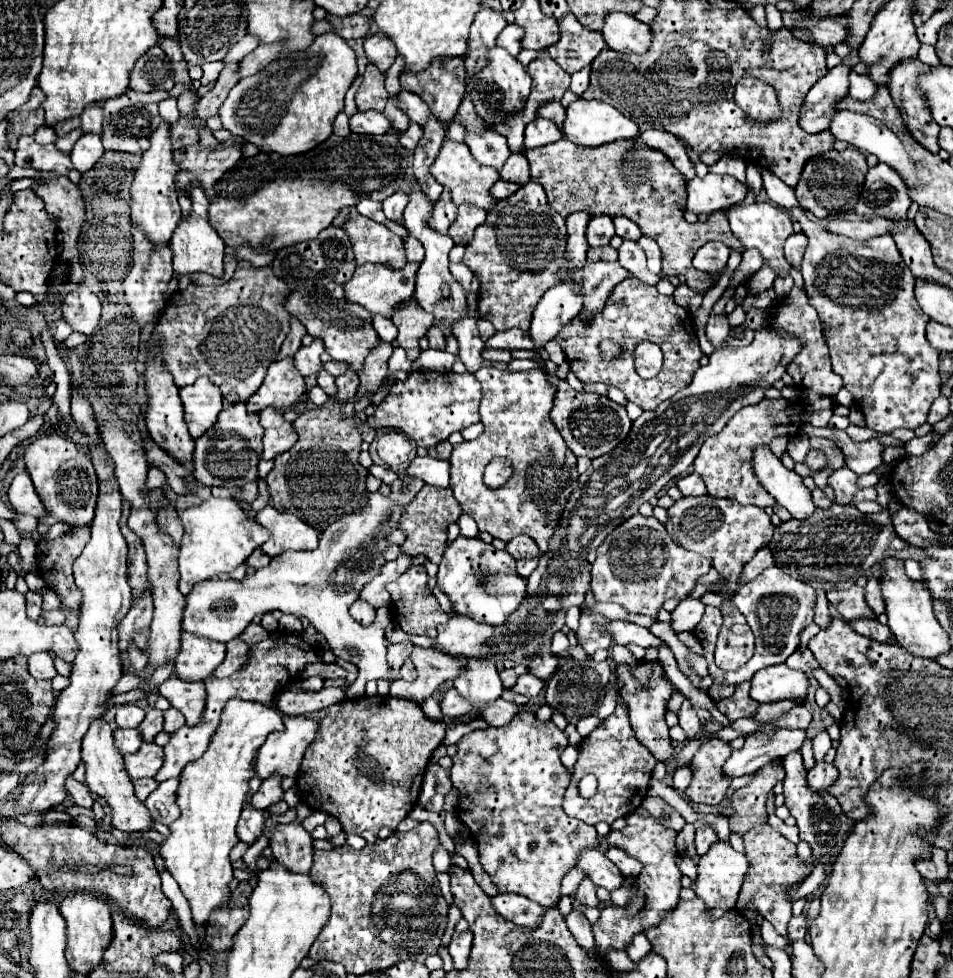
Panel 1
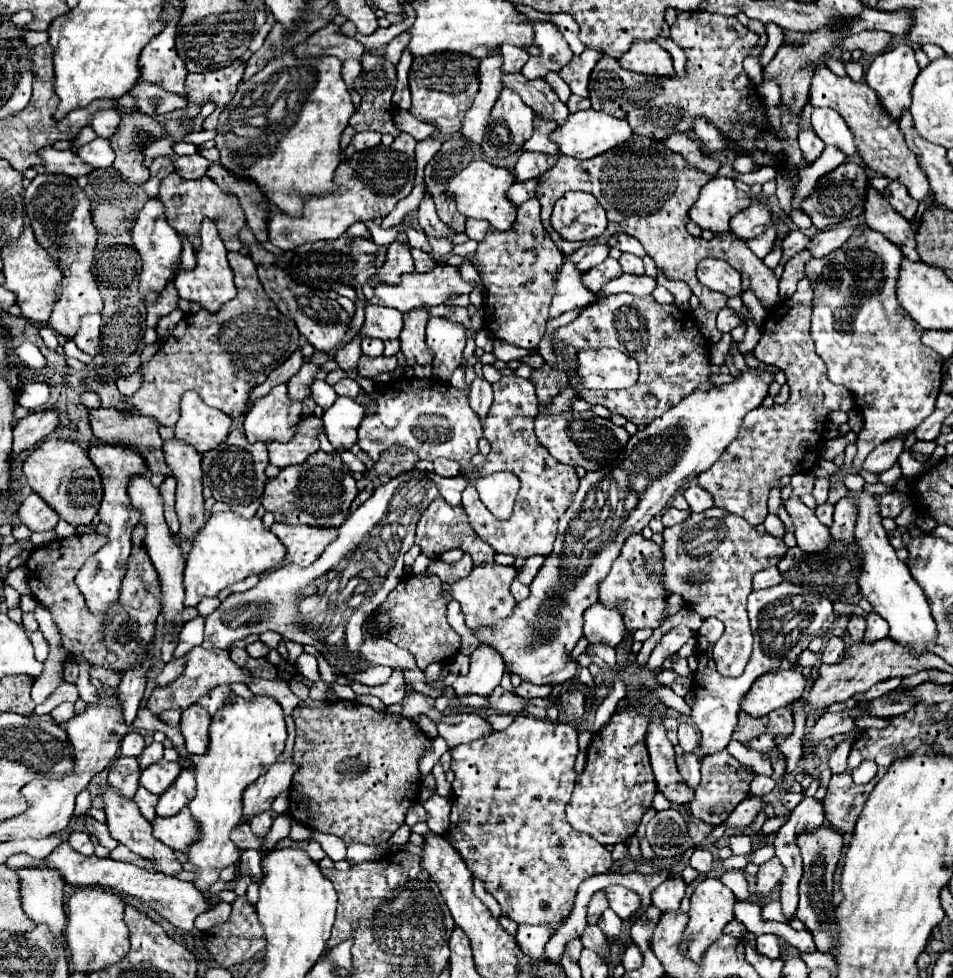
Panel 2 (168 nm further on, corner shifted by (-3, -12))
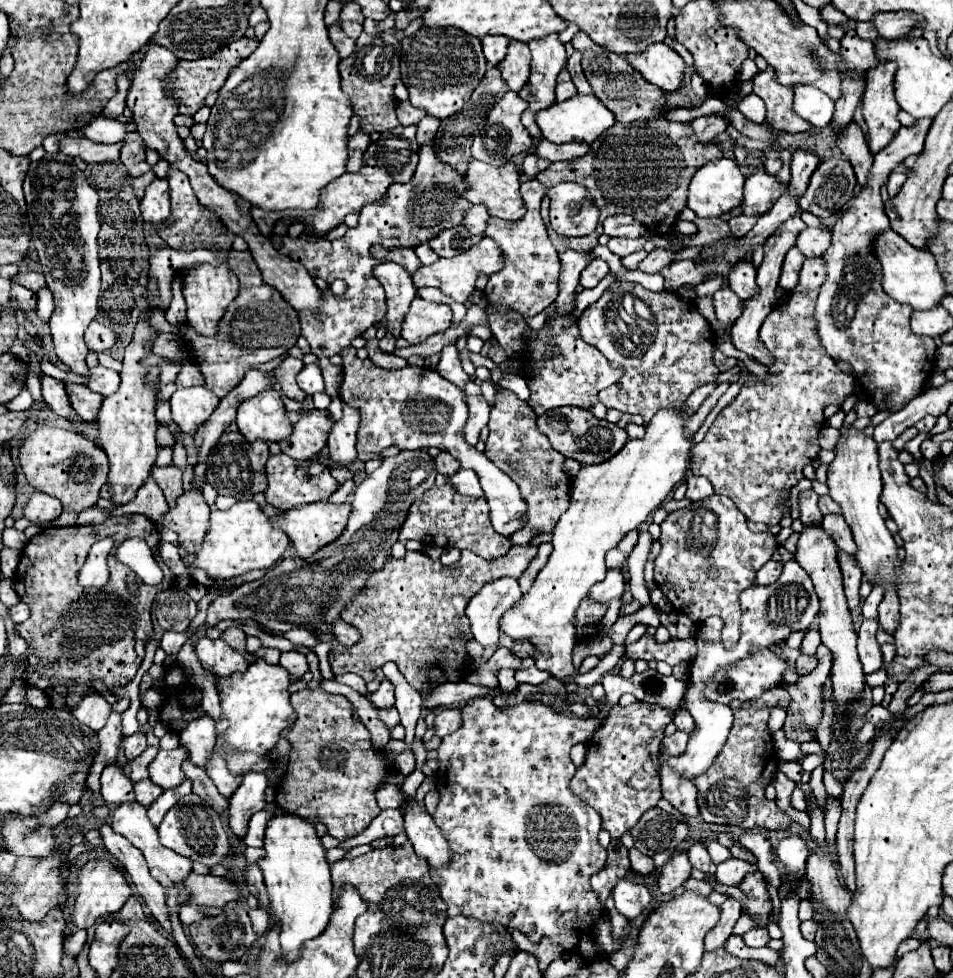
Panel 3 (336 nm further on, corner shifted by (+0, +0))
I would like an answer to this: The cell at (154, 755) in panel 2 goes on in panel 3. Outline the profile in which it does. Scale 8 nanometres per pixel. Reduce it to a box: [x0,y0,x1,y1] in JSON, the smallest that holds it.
[127,746,159,782]

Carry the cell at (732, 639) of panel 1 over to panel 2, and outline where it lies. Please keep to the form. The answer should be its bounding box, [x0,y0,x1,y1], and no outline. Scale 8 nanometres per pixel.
[662,508,788,676]

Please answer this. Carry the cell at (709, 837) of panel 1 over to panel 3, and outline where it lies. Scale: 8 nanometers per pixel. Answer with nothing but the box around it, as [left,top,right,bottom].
[687,842,711,872]

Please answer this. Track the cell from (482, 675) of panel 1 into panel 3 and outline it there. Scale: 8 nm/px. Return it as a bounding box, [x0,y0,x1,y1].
[467,578,521,648]

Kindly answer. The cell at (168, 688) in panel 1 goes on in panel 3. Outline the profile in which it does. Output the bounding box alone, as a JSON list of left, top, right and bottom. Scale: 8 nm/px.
[179,714,217,768]

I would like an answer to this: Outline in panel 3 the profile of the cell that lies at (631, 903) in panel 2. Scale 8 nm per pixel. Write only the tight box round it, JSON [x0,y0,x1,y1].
[613,878,651,920]

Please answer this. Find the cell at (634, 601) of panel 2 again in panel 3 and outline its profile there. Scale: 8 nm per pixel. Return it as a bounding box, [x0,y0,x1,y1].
[607,530,637,570]

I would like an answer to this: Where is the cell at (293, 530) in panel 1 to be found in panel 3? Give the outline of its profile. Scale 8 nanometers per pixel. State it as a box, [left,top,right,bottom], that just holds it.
[269,502,351,558]

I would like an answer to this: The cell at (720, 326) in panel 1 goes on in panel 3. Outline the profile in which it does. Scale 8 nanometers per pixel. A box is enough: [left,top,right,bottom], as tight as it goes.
[713,286,743,324]

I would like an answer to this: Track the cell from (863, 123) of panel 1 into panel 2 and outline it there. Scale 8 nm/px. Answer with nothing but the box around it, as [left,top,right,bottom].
[812,108,858,156]

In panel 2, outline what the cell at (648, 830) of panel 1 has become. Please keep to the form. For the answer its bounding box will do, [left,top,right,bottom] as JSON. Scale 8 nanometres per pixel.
[652,878,686,912]

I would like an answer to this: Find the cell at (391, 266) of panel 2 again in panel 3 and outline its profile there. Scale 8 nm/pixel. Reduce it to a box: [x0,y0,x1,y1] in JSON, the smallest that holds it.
[373,262,417,336]

